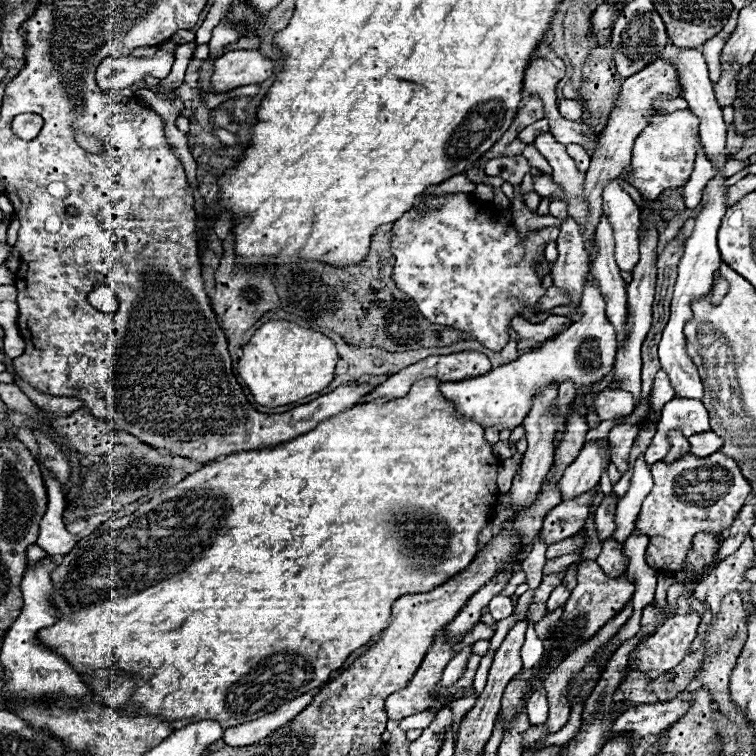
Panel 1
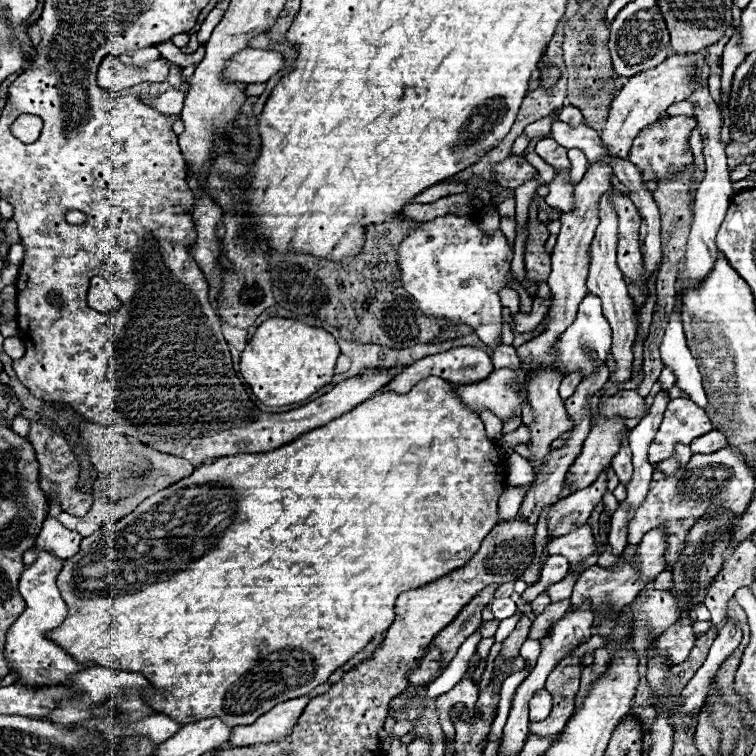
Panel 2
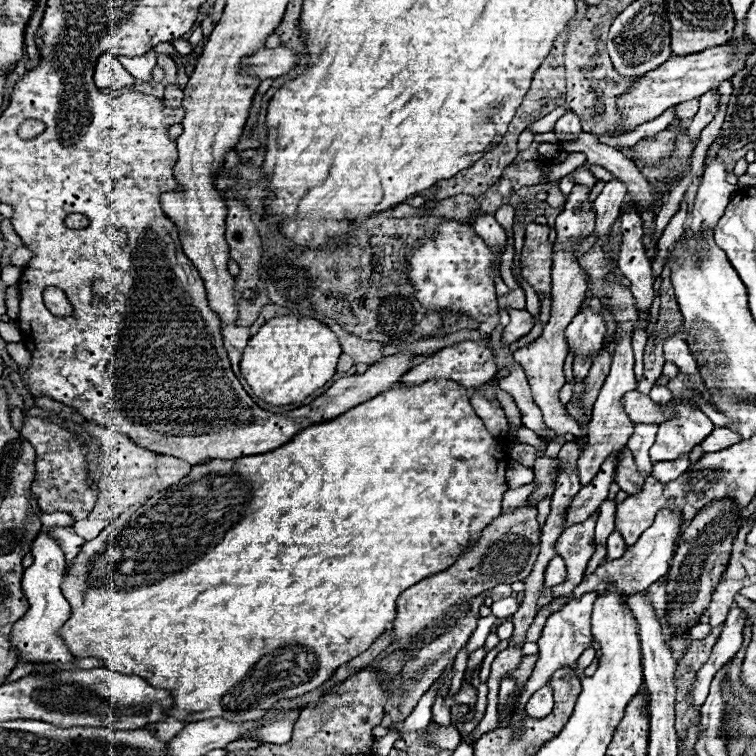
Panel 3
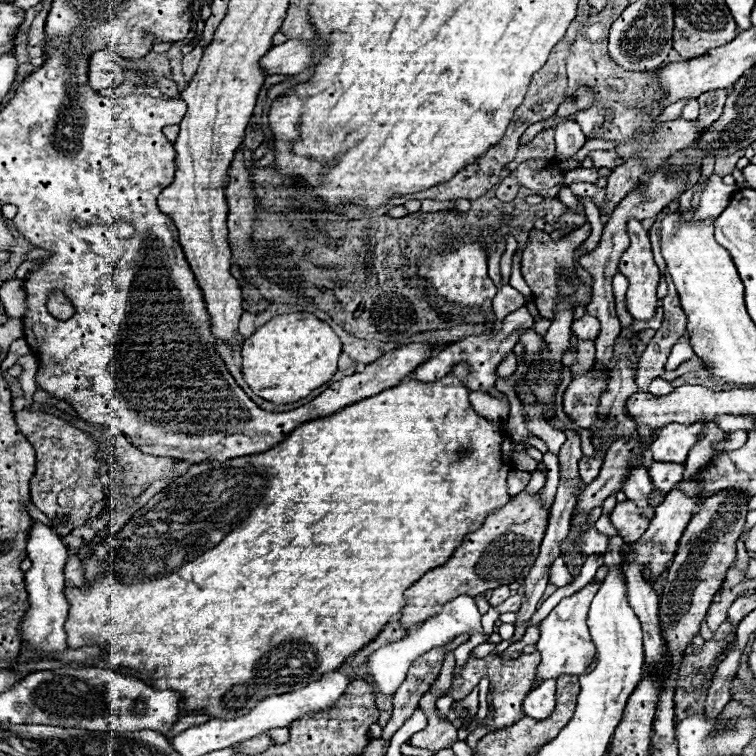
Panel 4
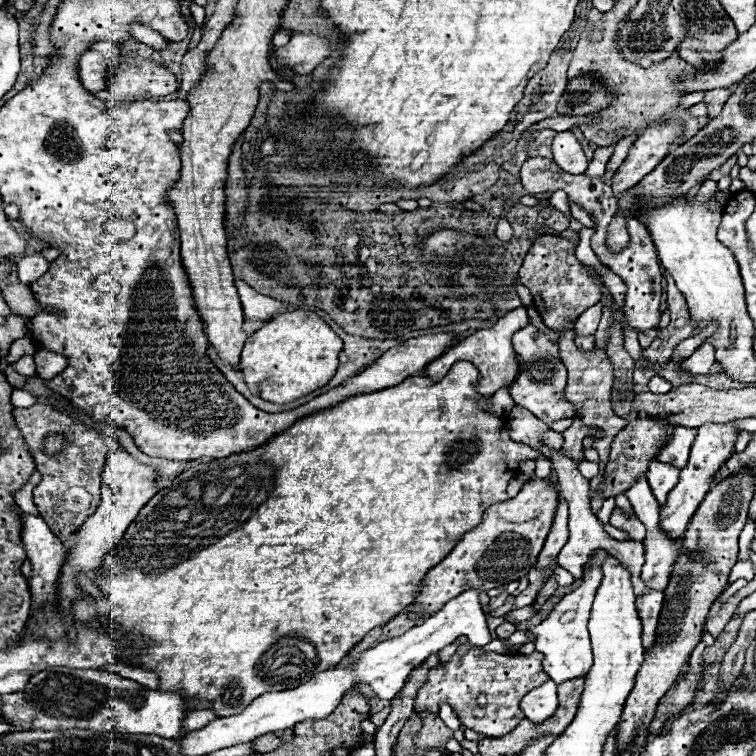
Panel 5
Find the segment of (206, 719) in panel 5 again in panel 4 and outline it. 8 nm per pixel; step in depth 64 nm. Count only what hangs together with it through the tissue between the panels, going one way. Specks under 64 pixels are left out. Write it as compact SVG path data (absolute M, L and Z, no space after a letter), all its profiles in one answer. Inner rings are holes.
M186 714L174 724L174 730L170 732L168 738L172 740L172 736L176 736L178 732L184 732L186 728L192 728L194 724L204 724L204 720L210 720L210 716L206 716L206 714Z

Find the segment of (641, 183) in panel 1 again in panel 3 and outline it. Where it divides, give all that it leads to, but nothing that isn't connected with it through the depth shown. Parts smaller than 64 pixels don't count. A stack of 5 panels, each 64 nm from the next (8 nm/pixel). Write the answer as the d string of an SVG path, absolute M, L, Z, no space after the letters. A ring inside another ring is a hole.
M662 130L652 138L644 138L634 146L634 164L636 166L646 166L646 164L656 164L662 158L668 158L670 152L674 150L674 130Z

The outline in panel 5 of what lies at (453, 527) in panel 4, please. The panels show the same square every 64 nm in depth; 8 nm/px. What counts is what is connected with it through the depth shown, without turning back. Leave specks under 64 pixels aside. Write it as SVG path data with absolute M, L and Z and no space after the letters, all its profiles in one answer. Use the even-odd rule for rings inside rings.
M456 362L456 364L450 368L450 372L444 376L444 380L440 380L440 382L434 382L434 380L430 380L430 378L426 378L426 376L410 376L410 378L406 378L404 382L400 382L400 384L396 384L396 386L392 386L392 388L384 388L384 390L370 392L370 394L354 394L354 396L350 396L350 398L344 398L344 400L342 400L340 404L336 404L336 406L330 406L330 408L326 408L326 410L320 410L320 412L308 414L306 418L296 420L294 426L286 428L284 432L276 434L276 436L270 438L266 444L262 444L262 446L258 446L258 448L254 448L254 450L230 454L230 456L226 456L226 458L216 458L216 460L210 460L210 462L192 466L190 470L186 470L186 472L182 472L180 476L176 476L176 478L172 480L172 486L170 486L170 488L162 488L162 490L158 492L158 496L154 496L154 498L140 510L140 514L136 516L136 520L134 520L134 522L130 524L130 528L126 530L122 542L118 544L118 548L116 548L118 552L114 550L114 552L110 552L110 554L104 558L102 572L98 570L98 574L96 574L96 578L94 578L94 584L96 584L98 588L102 586L104 598L98 602L98 600L94 600L94 598L88 596L86 600L76 602L76 604L74 604L74 616L76 616L78 620L82 620L82 622L94 620L96 614L98 614L98 616L106 616L106 618L112 620L112 626L118 626L120 632L138 632L138 634L150 636L150 640L154 640L154 648L150 648L148 652L144 650L138 658L134 658L134 660L130 660L130 662L132 662L134 666L142 666L142 668L146 668L146 670L156 672L156 674L160 676L160 690L170 690L170 692L182 694L182 698L186 700L186 704L188 704L190 710L196 710L196 708L212 708L212 710L214 710L216 714L220 714L220 716L232 716L232 714L242 712L242 710L250 704L250 700L262 696L262 692L296 688L298 684L310 680L312 674L324 672L326 668L334 668L334 666L350 652L350 648L352 648L354 644L358 644L372 628L386 624L388 620L392 620L396 614L400 614L402 610L406 610L406 608L414 602L416 594L418 594L420 588L422 588L422 582L424 582L428 570L434 568L436 564L440 564L440 562L452 552L452 548L454 548L456 542L464 536L466 530L472 530L474 526L478 526L478 522L482 520L482 514L484 514L484 510L486 510L488 506L498 504L498 502L504 502L504 500L508 498L508 496L506 496L506 486L508 486L508 482L512 480L512 476L518 472L520 462L524 462L524 460L534 460L534 458L538 456L530 446L518 444L518 442L514 442L514 440L510 438L510 426L508 426L508 420L506 420L506 418L496 416L496 414L492 414L492 412L480 408L480 402L482 402L482 400L488 402L492 396L482 396L482 394L478 394L478 392L476 392L476 384L478 384L478 370L474 368L474 364L470 364L470 362Z

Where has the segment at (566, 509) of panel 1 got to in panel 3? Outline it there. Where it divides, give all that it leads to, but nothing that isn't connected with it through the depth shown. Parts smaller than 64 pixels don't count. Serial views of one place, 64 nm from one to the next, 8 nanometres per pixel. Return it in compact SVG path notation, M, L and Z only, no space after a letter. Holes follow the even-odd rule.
M620 452L610 454L604 460L604 464L602 464L600 472L596 474L596 478L590 484L582 486L580 492L572 498L572 504L568 508L570 512L566 512L566 526L584 522L608 498L610 484L616 482L616 460L618 460L618 456L620 456Z

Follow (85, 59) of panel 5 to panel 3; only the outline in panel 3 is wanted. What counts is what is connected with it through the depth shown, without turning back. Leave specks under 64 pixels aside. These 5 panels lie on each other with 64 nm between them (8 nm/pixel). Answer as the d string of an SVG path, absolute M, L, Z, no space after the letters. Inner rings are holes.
M106 52L98 62L96 62L96 70L94 70L94 84L96 88L104 90L104 88L124 88L134 84L136 78L130 76L122 64L118 62L118 56L114 56L112 52Z

